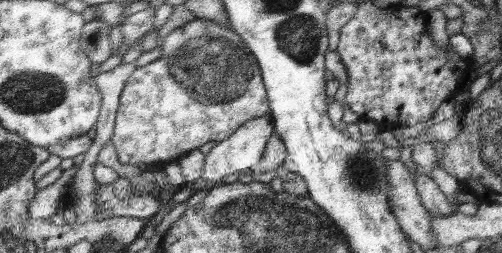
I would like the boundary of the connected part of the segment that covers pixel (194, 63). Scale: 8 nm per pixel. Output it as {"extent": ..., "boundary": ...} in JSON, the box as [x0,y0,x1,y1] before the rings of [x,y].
{"extent":[111,18,270,167],"boundary":[[[195,18],[164,37],[162,56],[159,59],[142,67],[135,68],[131,73],[127,81],[127,86],[121,93],[111,142],[115,145],[118,159],[122,165],[139,166],[140,163],[144,163],[144,165],[153,165],[153,167],[156,167],[156,165],[163,166],[169,162],[177,161],[188,151],[198,149],[204,143],[208,143],[208,141],[221,142],[230,138],[243,123],[246,123],[250,119],[262,117],[268,113],[270,113],[270,103],[267,98],[266,85],[263,83],[261,68],[255,55],[252,55],[250,48],[243,38],[231,28],[220,25],[215,21]]]}

